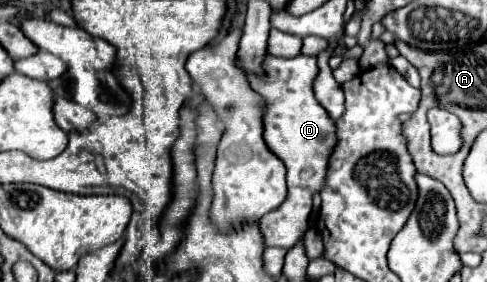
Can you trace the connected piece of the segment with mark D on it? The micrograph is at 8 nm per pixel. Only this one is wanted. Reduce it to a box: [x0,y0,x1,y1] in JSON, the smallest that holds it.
[248,55,338,249]

